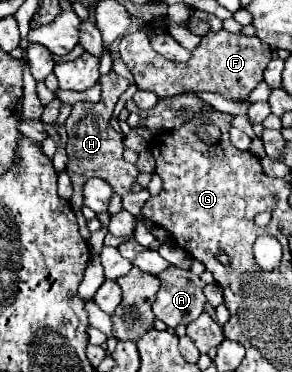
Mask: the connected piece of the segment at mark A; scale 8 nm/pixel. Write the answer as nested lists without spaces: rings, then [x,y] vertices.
[[[171,266],[167,272],[159,274],[159,280],[161,288],[157,292],[157,300],[153,302],[153,312],[167,326],[187,326],[203,312],[207,302],[203,294],[205,282],[191,270],[185,272]]]

